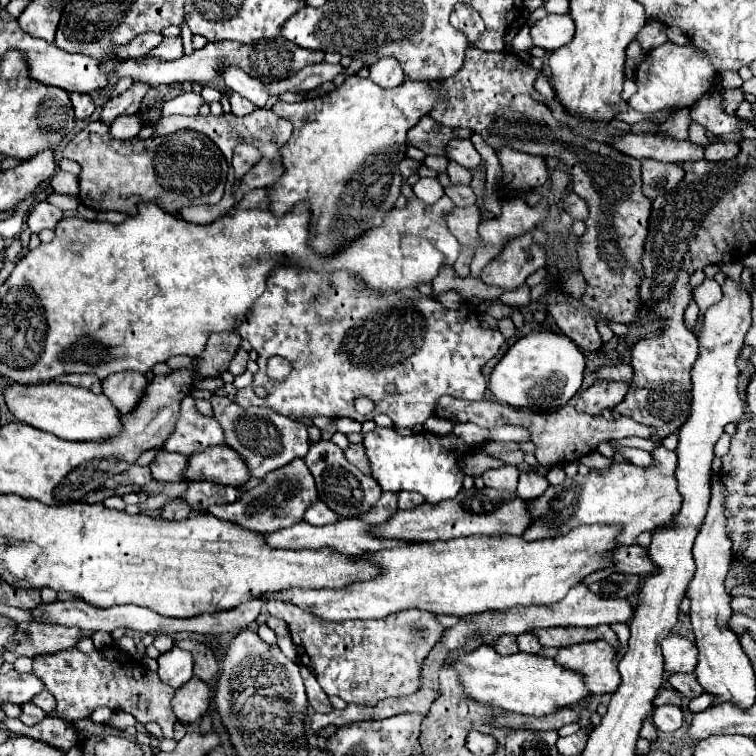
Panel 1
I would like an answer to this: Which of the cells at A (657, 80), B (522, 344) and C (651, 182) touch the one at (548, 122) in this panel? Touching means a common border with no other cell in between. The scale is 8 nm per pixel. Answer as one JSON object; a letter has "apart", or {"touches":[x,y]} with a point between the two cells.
{"A":"apart","B":{"touches":[573,341]},"C":{"touches":[641,183]}}

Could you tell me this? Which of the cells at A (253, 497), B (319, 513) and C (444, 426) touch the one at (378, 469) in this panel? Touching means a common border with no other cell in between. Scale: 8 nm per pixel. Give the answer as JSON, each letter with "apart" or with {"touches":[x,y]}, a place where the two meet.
{"A":"apart","B":"apart","C":{"touches":[438,434]}}

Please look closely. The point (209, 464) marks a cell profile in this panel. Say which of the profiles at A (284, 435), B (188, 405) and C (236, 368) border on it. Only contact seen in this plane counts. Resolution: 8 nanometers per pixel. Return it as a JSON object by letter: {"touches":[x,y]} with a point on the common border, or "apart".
{"A":{"touches":[238,457]},"B":{"touches":[205,448]},"C":"apart"}

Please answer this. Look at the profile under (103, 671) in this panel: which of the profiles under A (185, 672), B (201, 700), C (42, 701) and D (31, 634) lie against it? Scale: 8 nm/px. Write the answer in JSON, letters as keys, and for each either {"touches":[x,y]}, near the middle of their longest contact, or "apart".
{"A":{"touches":[165,682]},"B":{"touches":[172,707]},"C":{"touches":[53,700]},"D":{"touches":[54,652]}}

